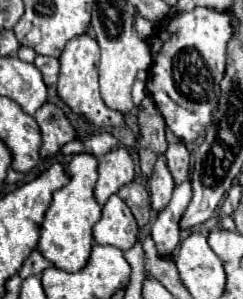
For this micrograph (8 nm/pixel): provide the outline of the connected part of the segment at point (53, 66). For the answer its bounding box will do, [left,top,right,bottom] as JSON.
[34,56,58,86]

